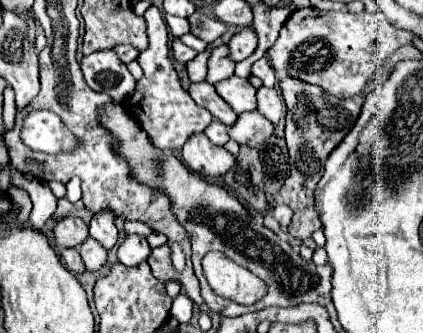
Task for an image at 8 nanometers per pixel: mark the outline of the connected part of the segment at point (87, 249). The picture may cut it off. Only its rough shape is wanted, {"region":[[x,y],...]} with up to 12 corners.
{"region":[[93,238],[79,246],[87,270],[99,270],[107,260],[107,250]]}

